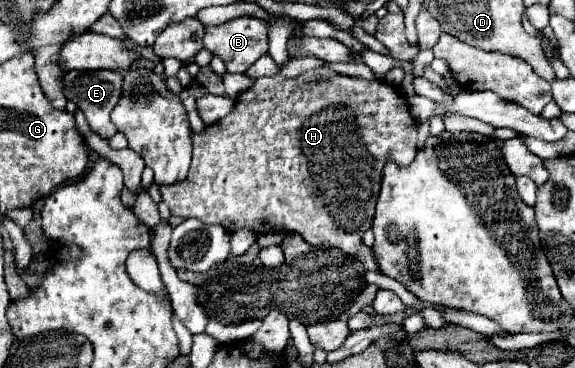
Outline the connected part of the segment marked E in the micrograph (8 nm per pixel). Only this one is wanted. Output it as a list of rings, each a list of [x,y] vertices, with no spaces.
[[[73,69],[73,71],[67,71],[63,85],[65,85],[65,97],[69,101],[73,101],[85,113],[91,129],[97,131],[103,139],[111,139],[117,133],[117,127],[113,127],[109,115],[123,95],[123,73],[117,73],[117,71],[77,71],[77,69]]]

